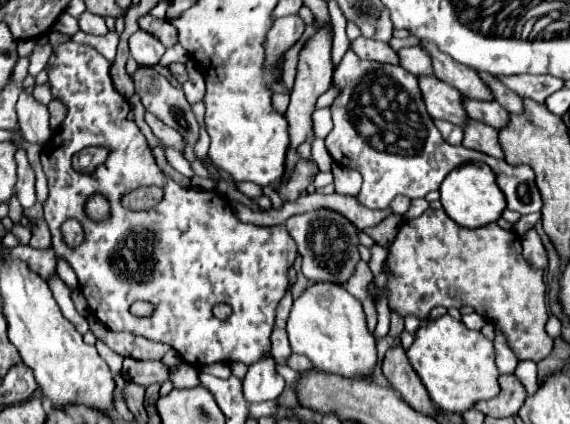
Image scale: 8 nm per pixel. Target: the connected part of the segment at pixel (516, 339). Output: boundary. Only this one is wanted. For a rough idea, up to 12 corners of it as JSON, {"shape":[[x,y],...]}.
{"shape":[[405,221],[389,307],[475,311],[517,359],[553,349],[543,271],[497,223]]}

